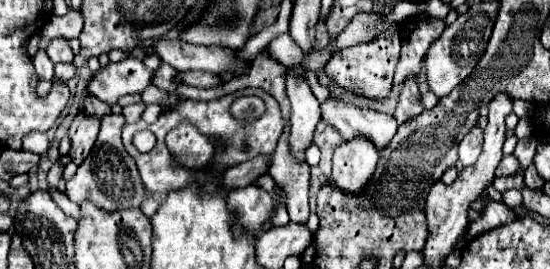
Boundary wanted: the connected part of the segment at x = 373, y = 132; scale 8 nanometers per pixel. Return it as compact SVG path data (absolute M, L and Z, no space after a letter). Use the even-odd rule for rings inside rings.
M326 100L322 106L322 120L338 130L346 140L350 136L370 136L382 150L394 136L398 122L390 114L382 114L368 108L358 108L346 102Z

